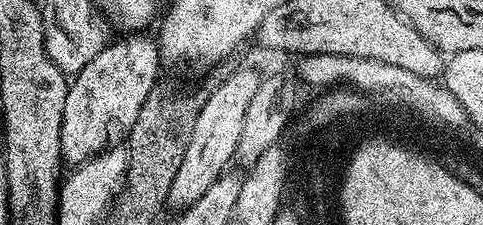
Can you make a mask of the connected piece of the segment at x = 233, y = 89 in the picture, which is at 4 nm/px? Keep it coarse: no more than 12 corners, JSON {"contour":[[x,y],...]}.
{"contour":[[232,72],[196,117],[169,206],[190,207],[235,158],[260,75]]}

